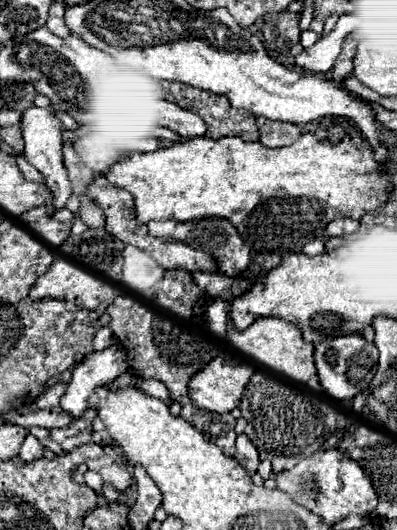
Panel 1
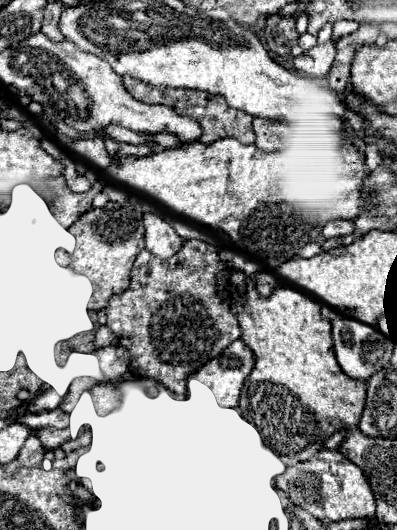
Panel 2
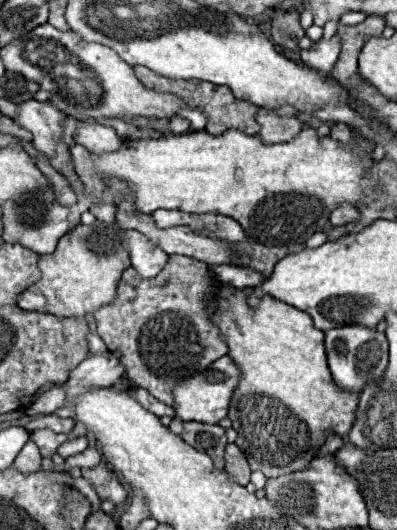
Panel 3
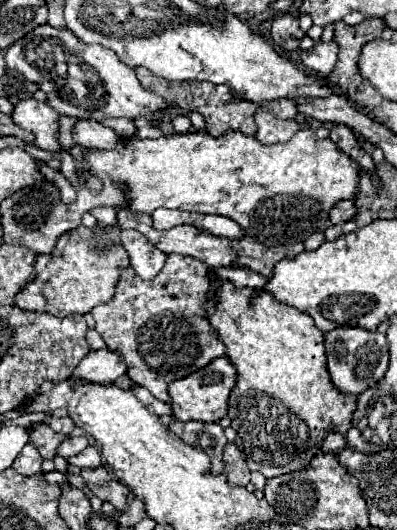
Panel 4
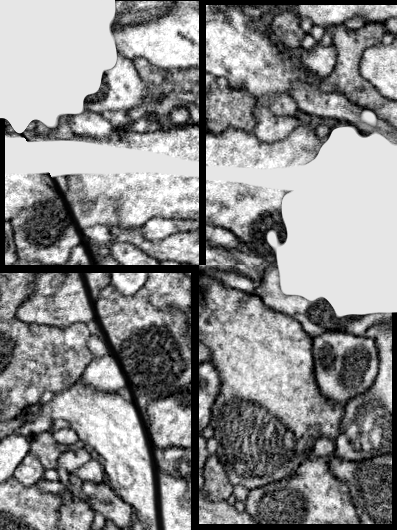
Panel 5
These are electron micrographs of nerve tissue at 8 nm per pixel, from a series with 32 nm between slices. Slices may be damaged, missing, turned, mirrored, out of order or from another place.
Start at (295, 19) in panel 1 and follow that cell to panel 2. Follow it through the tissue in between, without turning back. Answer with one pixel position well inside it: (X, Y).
(281, 33)

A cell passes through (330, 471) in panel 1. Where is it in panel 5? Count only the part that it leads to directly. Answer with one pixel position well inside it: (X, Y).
(313, 505)

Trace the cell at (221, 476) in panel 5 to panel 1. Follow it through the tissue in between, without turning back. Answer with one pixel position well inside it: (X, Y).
(249, 457)

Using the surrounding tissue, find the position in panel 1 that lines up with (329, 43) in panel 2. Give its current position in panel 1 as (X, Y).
(332, 40)

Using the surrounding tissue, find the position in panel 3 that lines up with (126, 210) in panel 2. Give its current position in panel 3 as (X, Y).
(113, 227)

